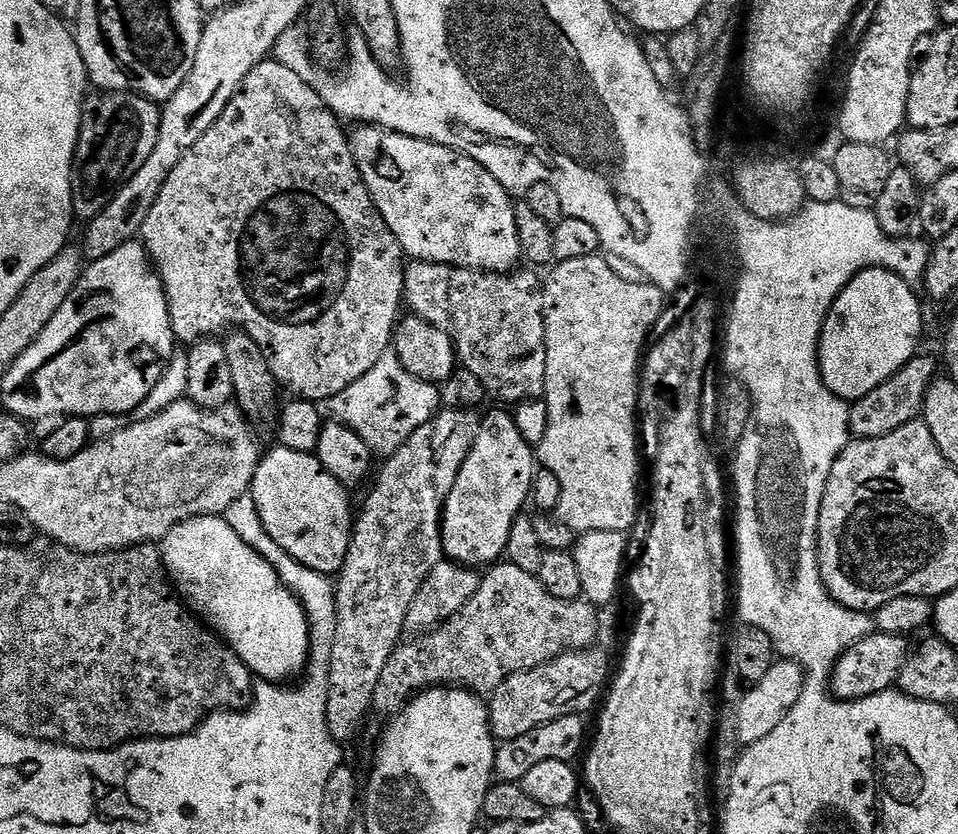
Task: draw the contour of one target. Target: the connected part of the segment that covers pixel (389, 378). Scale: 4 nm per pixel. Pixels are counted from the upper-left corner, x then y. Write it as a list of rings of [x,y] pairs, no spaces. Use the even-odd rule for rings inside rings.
[[[385,358],[370,369],[362,378],[358,378],[346,390],[342,390],[331,401],[330,407],[333,408],[335,415],[349,424],[368,445],[372,447],[373,453],[391,454],[399,450],[411,435],[420,427],[426,425],[442,408],[441,389],[437,385],[430,383],[428,380],[418,378],[410,374],[401,366],[400,361],[395,358]]]

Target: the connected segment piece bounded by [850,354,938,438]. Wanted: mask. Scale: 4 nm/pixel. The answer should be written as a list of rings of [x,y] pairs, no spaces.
[[[917,354],[912,357],[906,366],[902,366],[882,386],[870,390],[864,396],[859,397],[851,405],[852,413],[851,431],[857,437],[882,436],[886,432],[892,432],[895,428],[901,428],[921,411],[924,395],[928,393],[928,387],[937,379],[936,360],[932,356]]]

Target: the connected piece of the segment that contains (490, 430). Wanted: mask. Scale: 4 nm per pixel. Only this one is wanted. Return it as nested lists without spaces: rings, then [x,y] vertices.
[[[511,411],[485,415],[477,440],[444,503],[444,556],[462,566],[497,563],[507,553],[512,527],[521,519],[524,503],[528,504],[533,495],[537,471],[537,453],[516,425],[515,415]]]

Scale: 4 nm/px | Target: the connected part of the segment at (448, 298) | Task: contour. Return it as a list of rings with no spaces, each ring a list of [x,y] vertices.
[[[412,260],[404,270],[404,295],[412,303],[411,311],[432,324],[443,326],[454,337],[465,361],[477,356],[488,372],[500,384],[516,392],[540,394],[546,378],[546,326],[544,314],[545,289],[542,280],[532,272],[513,271],[511,274],[478,268],[462,268],[458,264],[435,264],[430,260]]]

